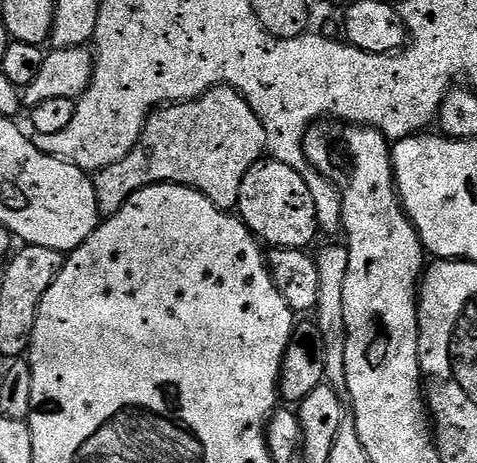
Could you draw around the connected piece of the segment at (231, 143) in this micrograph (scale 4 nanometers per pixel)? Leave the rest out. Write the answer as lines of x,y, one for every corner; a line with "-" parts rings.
212,88
196,100
154,111
138,145
120,162
97,172
93,181
99,213
116,215
132,194
153,184
183,184
204,193
220,209
237,209
244,174
266,155
266,131
252,106
235,88

